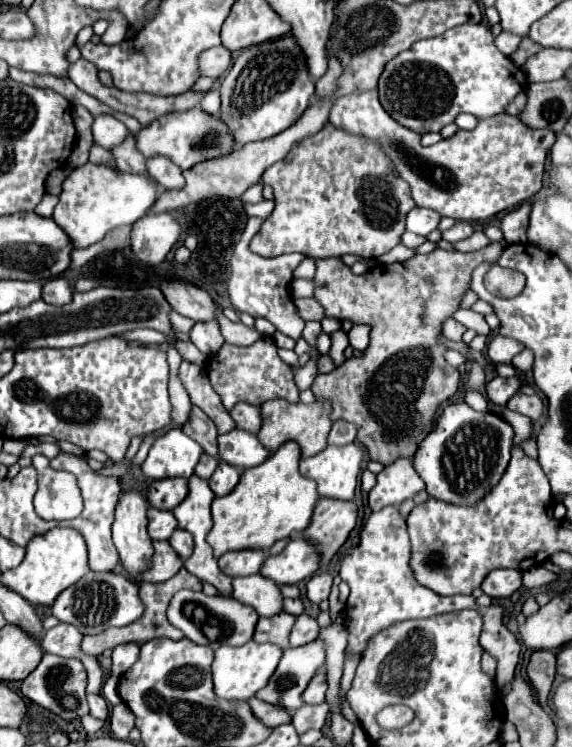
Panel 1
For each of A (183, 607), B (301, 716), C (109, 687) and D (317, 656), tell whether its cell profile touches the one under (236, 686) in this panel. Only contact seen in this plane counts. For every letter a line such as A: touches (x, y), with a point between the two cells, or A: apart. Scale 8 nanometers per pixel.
A: touches (233, 645)
B: apart
C: apart
D: touches (272, 673)

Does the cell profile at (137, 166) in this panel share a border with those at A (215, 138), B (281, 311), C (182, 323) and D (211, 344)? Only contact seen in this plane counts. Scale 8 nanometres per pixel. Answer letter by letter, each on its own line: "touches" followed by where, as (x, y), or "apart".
A: touches (138, 148)
B: apart
C: apart
D: apart

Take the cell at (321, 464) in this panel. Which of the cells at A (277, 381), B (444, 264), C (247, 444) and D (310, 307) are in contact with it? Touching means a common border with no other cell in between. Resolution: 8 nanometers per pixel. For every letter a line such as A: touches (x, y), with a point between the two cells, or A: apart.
A: apart
B: touches (361, 444)
C: apart
D: apart

